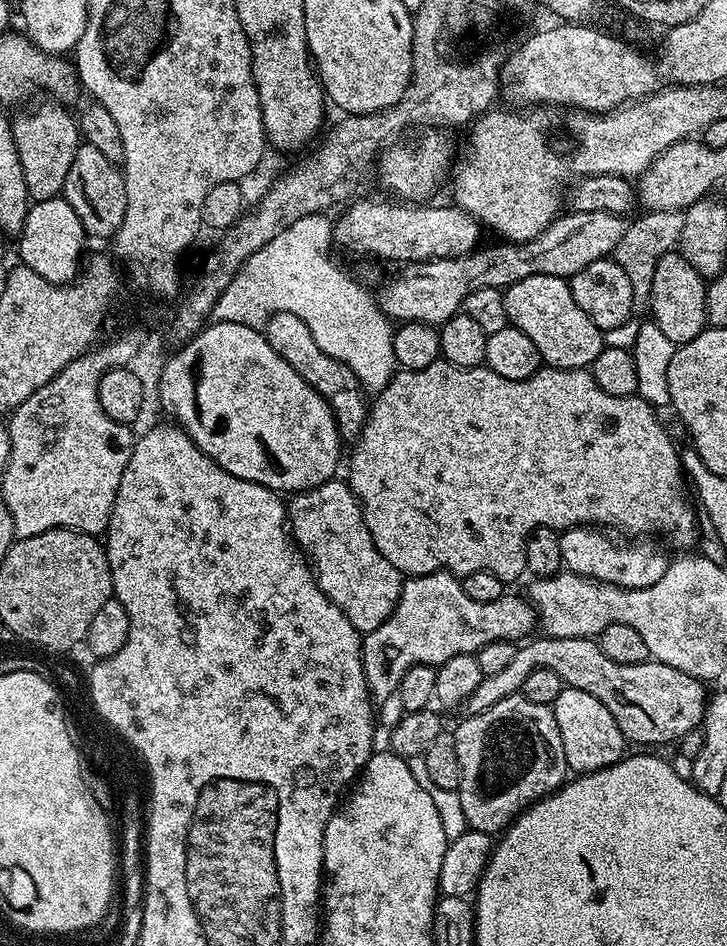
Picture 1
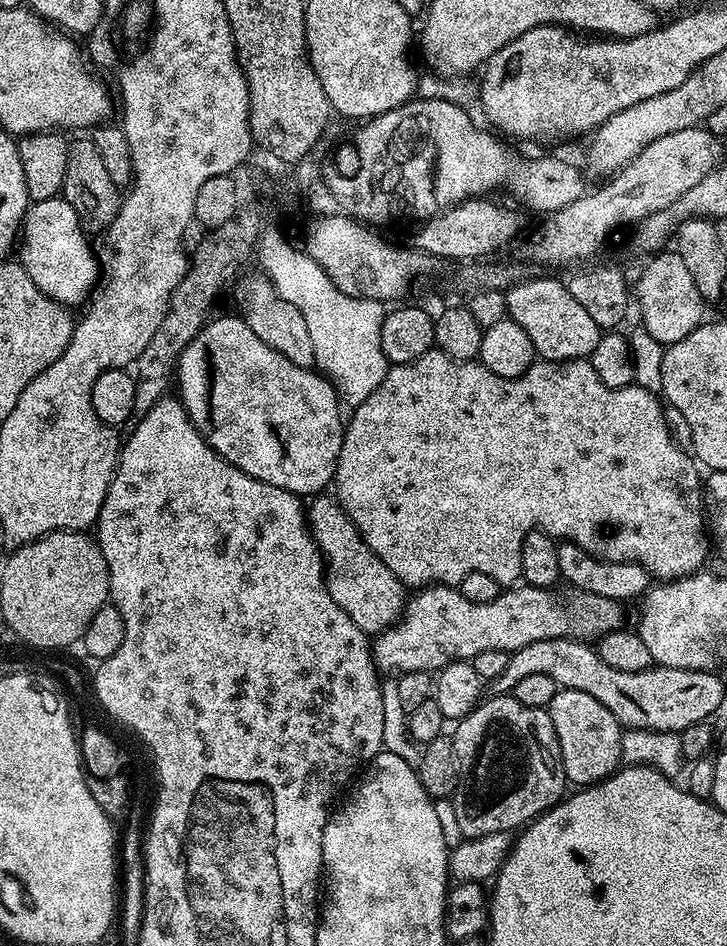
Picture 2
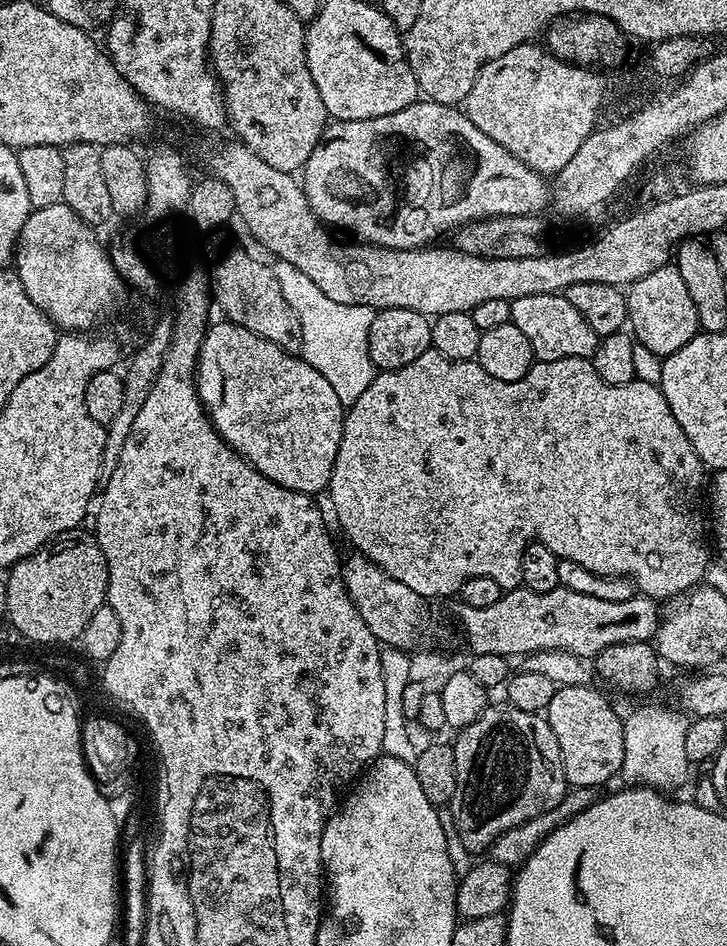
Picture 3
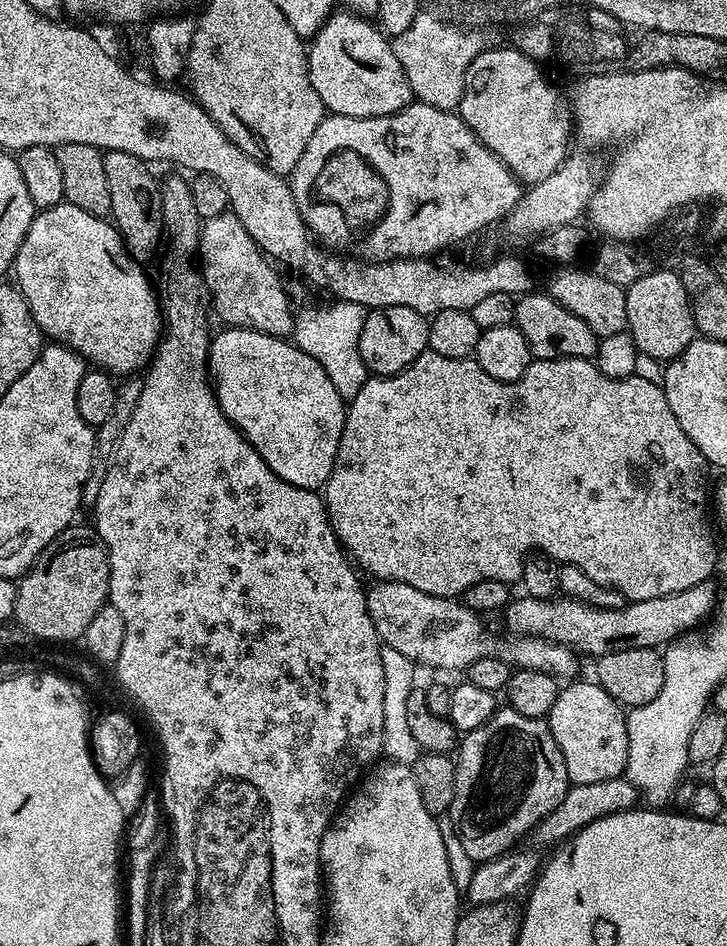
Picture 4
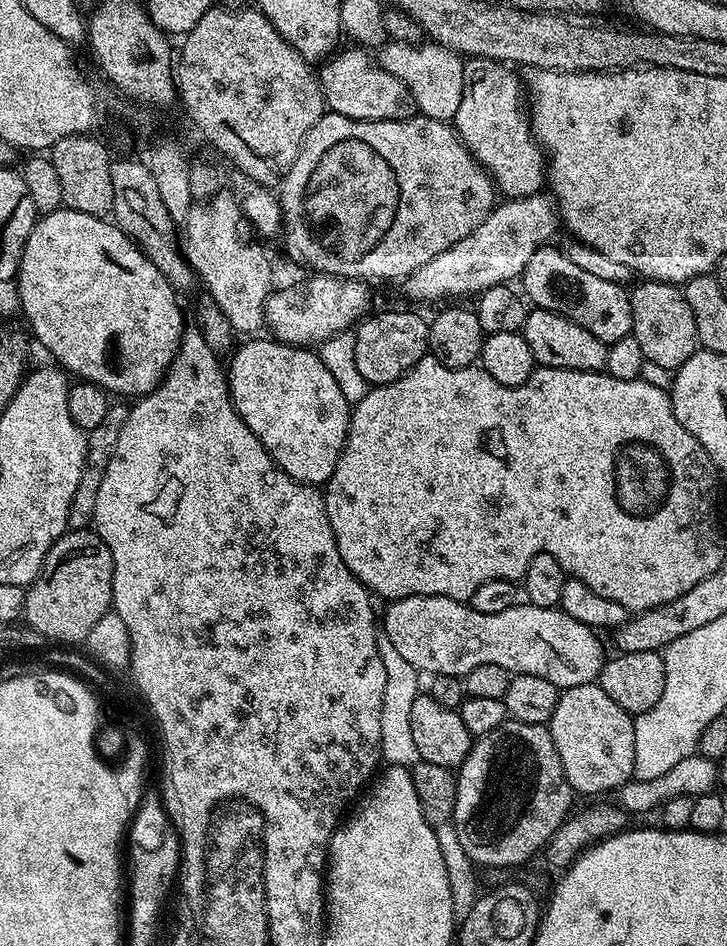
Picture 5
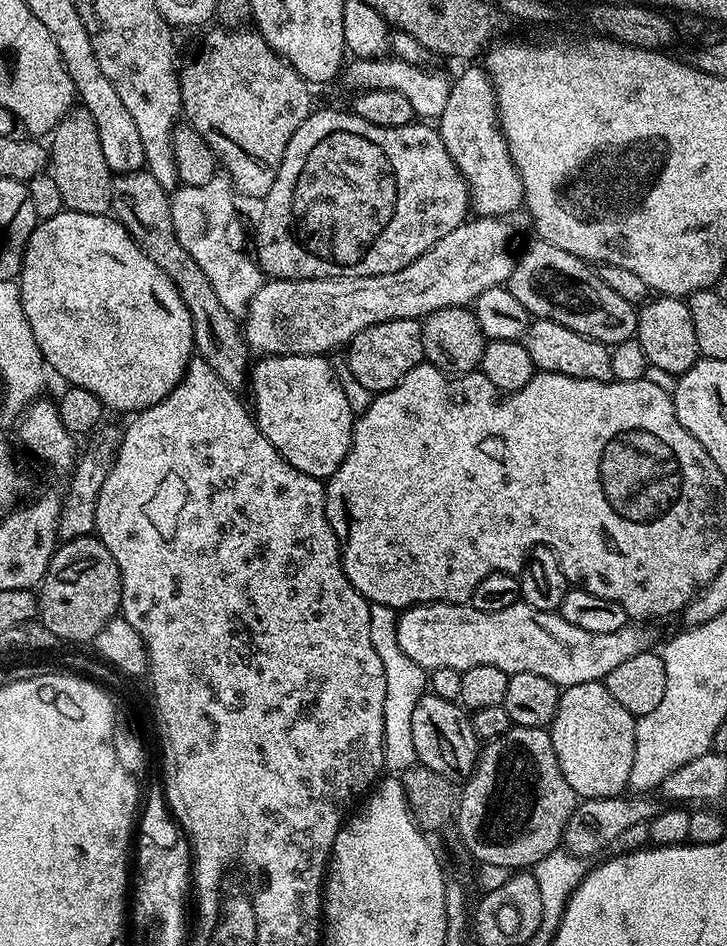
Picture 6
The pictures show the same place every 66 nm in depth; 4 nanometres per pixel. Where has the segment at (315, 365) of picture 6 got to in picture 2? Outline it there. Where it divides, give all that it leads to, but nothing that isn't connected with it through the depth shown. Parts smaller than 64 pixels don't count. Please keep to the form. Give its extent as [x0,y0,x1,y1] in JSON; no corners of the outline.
[174,315,346,498]

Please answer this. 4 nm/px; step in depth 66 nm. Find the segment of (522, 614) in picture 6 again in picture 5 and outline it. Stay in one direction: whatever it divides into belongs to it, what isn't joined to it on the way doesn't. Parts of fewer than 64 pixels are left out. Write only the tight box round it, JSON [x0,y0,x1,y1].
[382,596,484,677]

